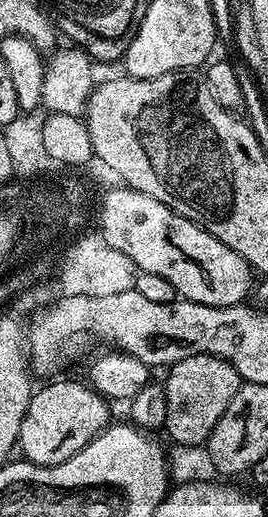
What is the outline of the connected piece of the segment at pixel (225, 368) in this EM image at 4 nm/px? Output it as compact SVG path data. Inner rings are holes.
M191 355L167 368L162 382L166 393L166 421L163 430L175 446L207 444L218 417L226 413L226 405L238 393L241 377L225 359L213 355Z

